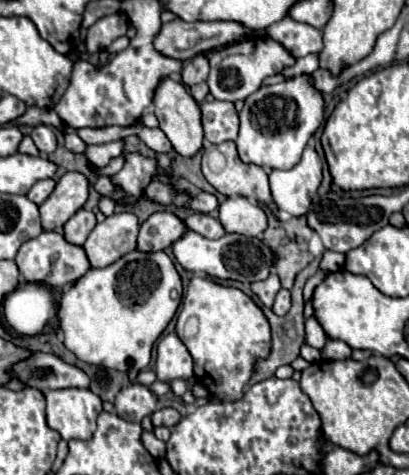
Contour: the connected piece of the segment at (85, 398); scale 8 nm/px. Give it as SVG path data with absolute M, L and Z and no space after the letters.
M55 389L47 395L47 423L65 441L91 439L97 415L103 411L101 399L89 389Z

